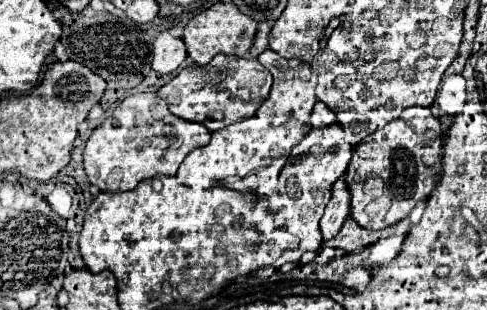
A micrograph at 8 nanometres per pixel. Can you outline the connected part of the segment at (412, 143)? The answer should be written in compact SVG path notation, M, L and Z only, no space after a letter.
M428 107L404 109L398 119L384 125L376 133L368 135L360 145L354 147L354 153L346 171L346 183L352 193L352 205L350 205L352 219L356 219L356 223L366 229L384 229L404 219L406 215L410 215L410 211L422 197L428 197L434 191L438 183L438 175L440 175L440 161L442 161L440 121L434 117L434 113Z

